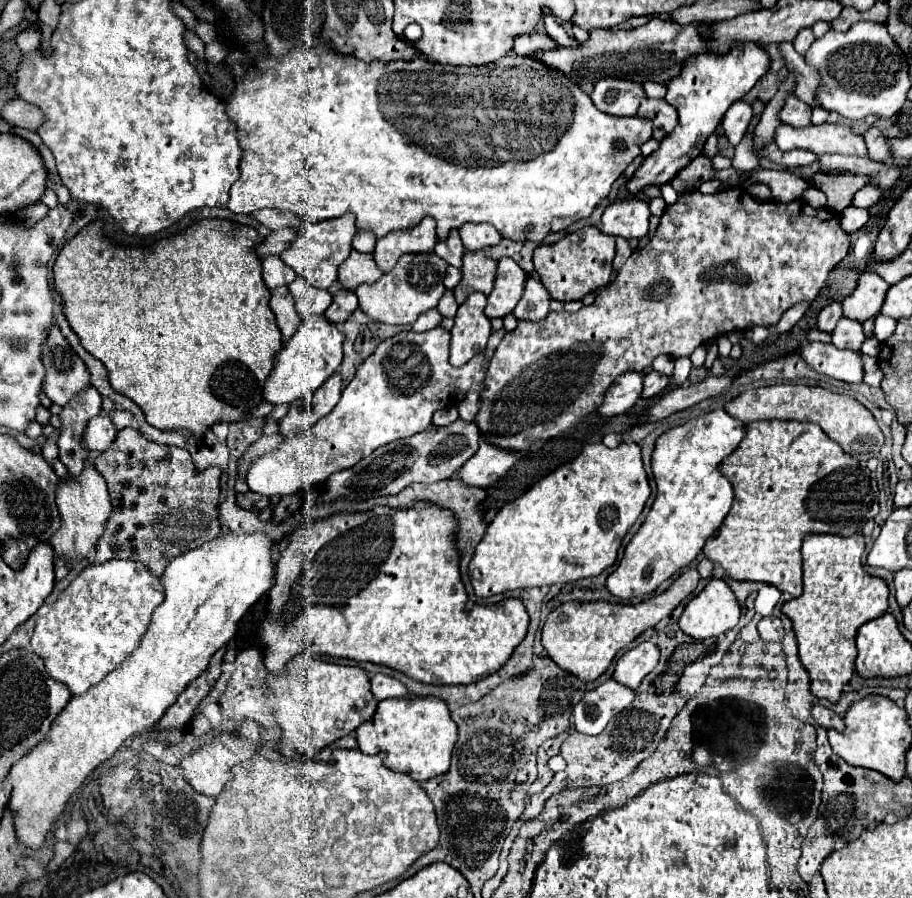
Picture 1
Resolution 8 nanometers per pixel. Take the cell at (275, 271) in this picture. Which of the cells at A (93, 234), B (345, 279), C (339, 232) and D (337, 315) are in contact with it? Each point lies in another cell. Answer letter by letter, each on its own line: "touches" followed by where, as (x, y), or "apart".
A: touches (262, 278)
B: apart
C: touches (287, 265)
D: apart

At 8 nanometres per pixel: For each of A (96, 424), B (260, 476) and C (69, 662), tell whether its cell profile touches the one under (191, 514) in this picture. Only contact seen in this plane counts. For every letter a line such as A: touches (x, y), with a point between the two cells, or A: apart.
A: touches (110, 446)
B: apart
C: touches (129, 559)

